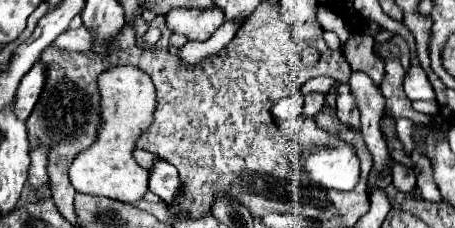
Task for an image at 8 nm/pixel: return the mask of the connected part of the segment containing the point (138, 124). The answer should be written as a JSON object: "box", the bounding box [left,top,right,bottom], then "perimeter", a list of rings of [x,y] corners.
{"box":[69,66,155,204],"perimeter":[[[119,66],[103,72],[99,76],[99,92],[101,92],[101,126],[99,138],[93,146],[77,154],[69,168],[69,180],[73,188],[81,194],[105,196],[111,200],[135,204],[147,192],[147,170],[141,168],[131,152],[135,148],[135,140],[149,128],[155,110],[155,88],[151,78],[133,66]]]}

